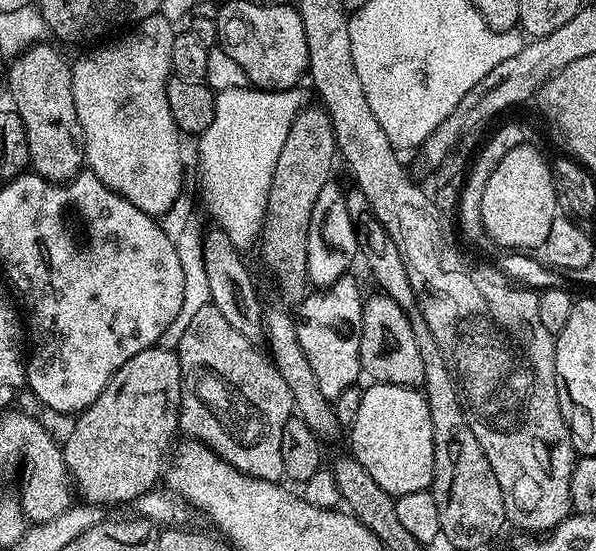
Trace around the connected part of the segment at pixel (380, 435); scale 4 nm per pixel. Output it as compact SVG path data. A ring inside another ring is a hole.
M370 383L363 388L362 398L360 399L360 412L356 415L356 419L348 427L348 437L350 433L350 449L349 452L358 460L360 467L364 467L364 471L368 471L368 475L372 475L372 479L376 479L376 483L380 483L380 487L384 487L384 491L388 491L393 497L398 498L400 495L408 495L412 491L420 491L421 489L429 490L434 484L434 444L432 443L432 415L428 411L428 403L425 396L417 388L408 385L379 385Z

